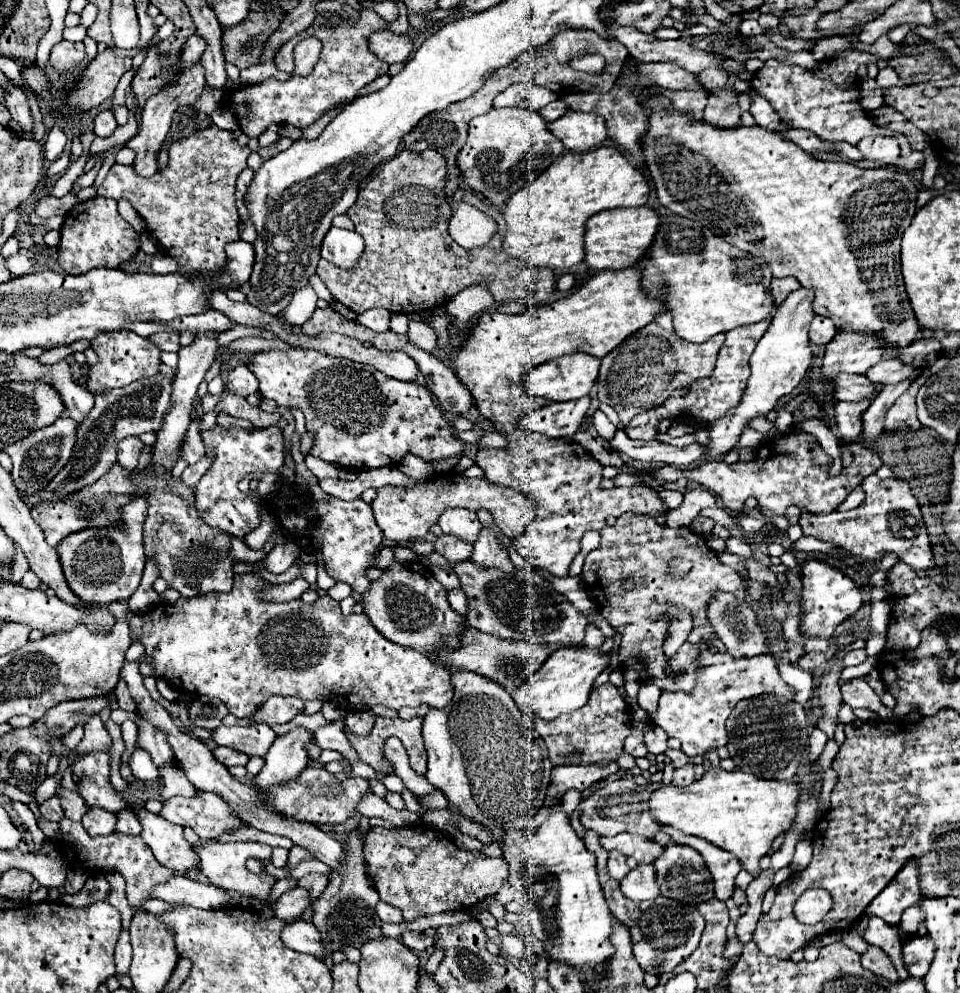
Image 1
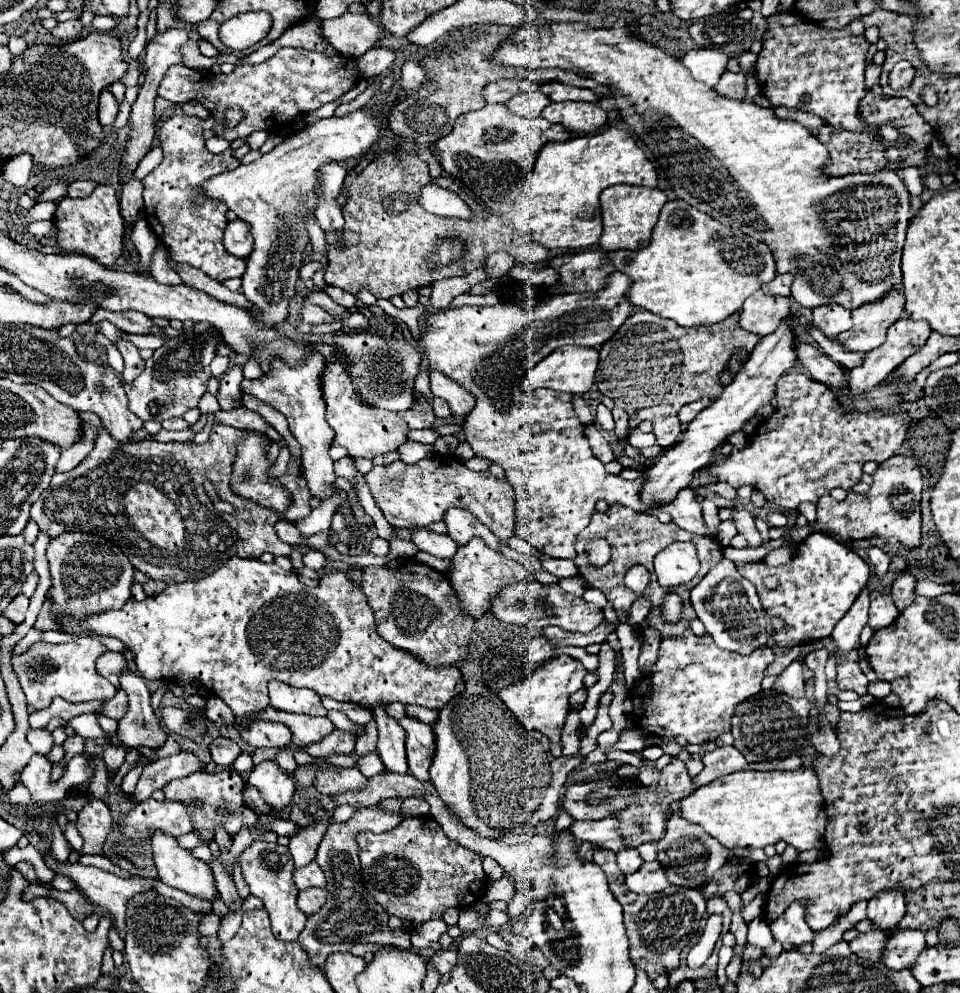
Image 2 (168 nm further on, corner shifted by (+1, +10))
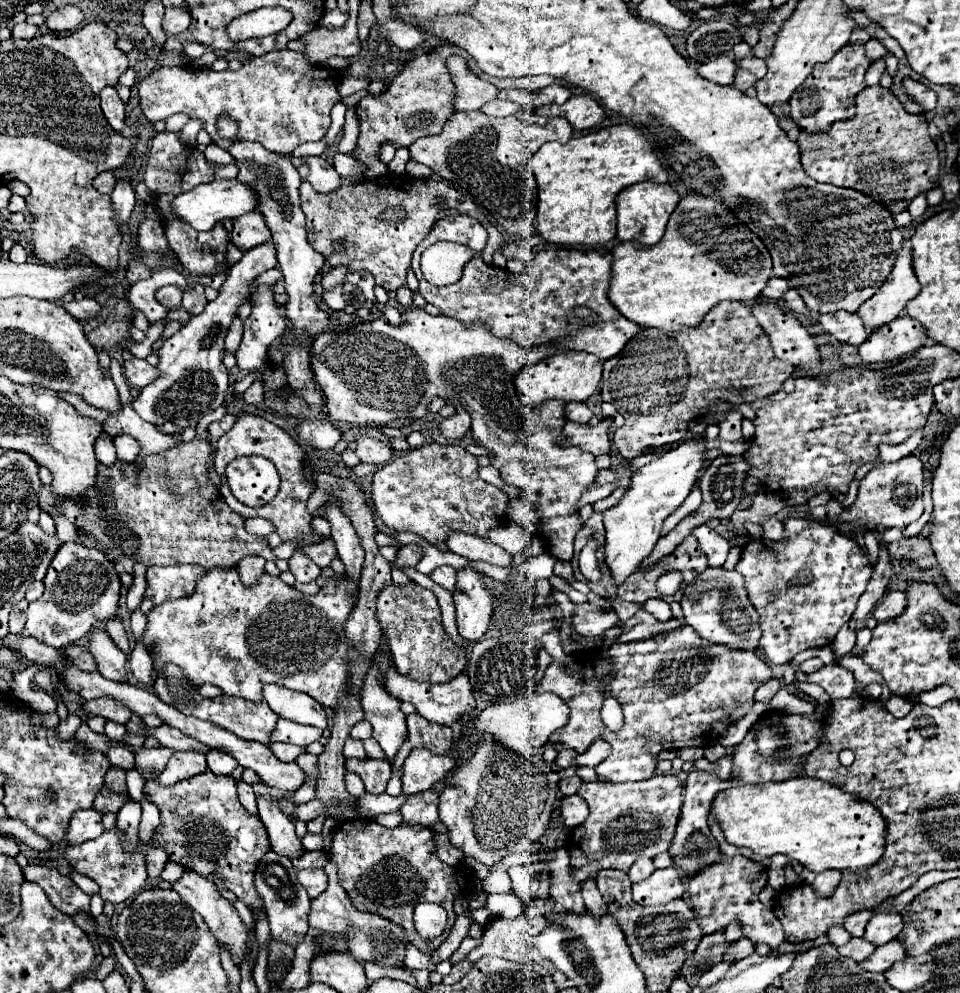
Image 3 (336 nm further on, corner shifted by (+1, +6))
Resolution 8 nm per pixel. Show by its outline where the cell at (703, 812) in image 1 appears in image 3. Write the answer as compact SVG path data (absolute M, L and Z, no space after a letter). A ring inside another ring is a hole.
M800 776L786 782L766 782L758 786L738 786L722 790L712 802L712 812L720 820L720 828L728 842L750 848L760 856L784 854L798 860L812 872L838 870L838 872L864 872L872 864L878 864L886 844L886 820L880 810L856 794L842 792L838 786L828 782Z

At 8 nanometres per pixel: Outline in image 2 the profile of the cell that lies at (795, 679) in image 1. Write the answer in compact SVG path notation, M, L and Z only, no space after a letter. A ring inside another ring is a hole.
M722 560L720 564L710 568L710 572L700 580L700 584L692 588L690 602L696 610L696 616L706 626L706 632L720 648L748 654L760 646L768 646L770 630L766 612L758 600L756 588L752 586L752 582L738 574L734 562Z

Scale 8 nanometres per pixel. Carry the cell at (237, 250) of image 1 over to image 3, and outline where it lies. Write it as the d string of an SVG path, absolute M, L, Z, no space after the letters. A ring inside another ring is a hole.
M256 210L234 220L232 238L240 250L248 250L248 248L268 242L272 238L272 232L268 232L268 224L264 216Z

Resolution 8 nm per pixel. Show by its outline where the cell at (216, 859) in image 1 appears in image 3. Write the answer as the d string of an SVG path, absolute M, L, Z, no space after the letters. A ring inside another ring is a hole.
M270 850L262 858L262 866L264 866L264 874L256 872L254 884L256 884L258 894L264 900L264 908L266 908L266 916L268 916L268 922L270 922L272 938L280 940L284 944L296 946L296 944L300 944L300 940L308 932L308 912L310 912L308 894L304 892L304 886L298 882L296 868L288 858L278 856L276 852Z

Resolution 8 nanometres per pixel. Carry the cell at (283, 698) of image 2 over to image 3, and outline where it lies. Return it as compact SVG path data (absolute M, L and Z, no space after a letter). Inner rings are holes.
M266 684L262 688L262 694L264 694L264 702L268 702L272 712L276 712L280 718L294 720L296 724L316 726L322 730L328 726L324 708L304 692L288 690L278 684Z

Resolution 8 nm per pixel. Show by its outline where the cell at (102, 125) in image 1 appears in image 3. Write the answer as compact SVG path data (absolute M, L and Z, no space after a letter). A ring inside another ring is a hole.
M106 86L102 92L100 92L100 98L102 98L102 112L106 116L106 120L110 122L110 126L116 130L116 132L122 132L124 128L124 110L126 110L126 104L120 100L116 88L112 86Z

